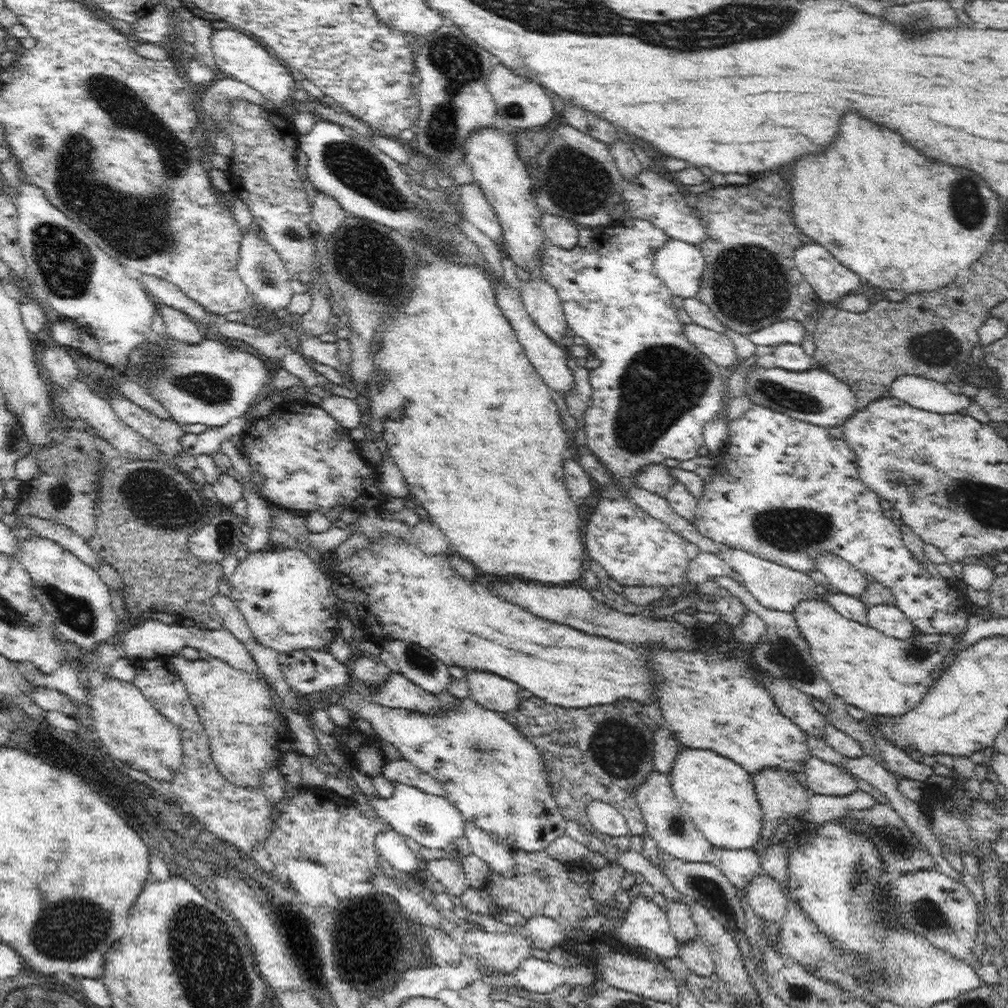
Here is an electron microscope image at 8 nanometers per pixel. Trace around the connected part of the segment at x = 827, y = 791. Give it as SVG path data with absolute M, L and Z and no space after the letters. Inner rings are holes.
M818 757L810 759L805 775L811 794L846 798L852 796L856 790L861 790L851 774Z

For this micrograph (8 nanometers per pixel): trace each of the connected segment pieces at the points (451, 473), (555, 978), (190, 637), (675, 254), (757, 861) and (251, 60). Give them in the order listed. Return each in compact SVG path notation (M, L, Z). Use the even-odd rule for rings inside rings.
M424 246L420 248L422 250L422 272L418 273L418 288L414 290L414 296L412 296L412 304L408 304L406 312L402 316L396 318L396 322L390 324L390 330L386 332L386 326L383 328L385 335L383 337L382 349L380 352L375 354L375 363L378 364L378 369L381 371L388 372L390 374L390 380L398 386L398 390L402 390L402 396L410 400L410 406L406 408L406 414L402 420L391 420L386 419L388 422L383 420L383 435L382 437L386 441L386 446L388 447L388 452L391 455L393 461L398 465L398 468L402 471L404 478L410 485L411 498L417 503L418 506L422 507L428 516L436 521L436 524L440 527L440 530L444 533L446 540L450 546L450 551L452 553L458 554L466 560L469 560L473 565L480 570L480 573L490 574L494 578L498 578L500 581L522 581L530 585L549 585L553 584L555 587L572 585L576 580L585 573L587 568L587 551L586 546L582 544L582 518L580 518L580 510L578 510L578 502L572 498L568 483L566 482L565 472L564 472L564 454L567 449L567 433L566 429L563 427L563 423L560 420L559 411L556 408L556 403L550 395L551 388L538 375L538 372L534 369L531 364L530 359L526 356L525 351L522 346L518 343L512 328L508 325L506 318L501 314L501 311L496 305L496 299L494 299L494 293L492 293L492 287L490 287L490 281L486 279L484 271L472 267L462 267L462 265L454 265L450 261L444 261L444 259L438 256L436 250Z
M532 957L522 962L514 975L527 992L555 996L554 990L561 984L568 984L572 988L579 984L588 987L598 972L594 962L583 962L576 970L568 971L550 961Z
M146 618L146 620L133 625L133 628L125 632L122 648L125 649L127 656L132 660L141 658L150 660L161 658L165 654L174 657L186 646L191 646L197 650L205 650L210 657L217 656L242 670L256 669L256 665L254 665L250 653L246 651L246 647L238 642L238 639L234 639L232 633L223 626L219 629L210 630L192 627L188 624L178 624L177 622L166 624L158 618Z
M670 239L670 242L658 251L654 263L657 275L664 281L666 287L671 293L680 296L680 298L694 298L700 292L702 277L705 273L706 259L701 249L676 239Z
M753 849L718 851L723 862L720 866L721 871L732 883L734 889L738 891L740 898L747 900L747 888L750 883L761 874L762 863L761 856Z
M216 29L211 36L211 49L219 70L230 74L238 82L244 83L256 90L262 102L258 105L261 110L280 116L288 115L292 109L286 107L286 100L298 87L292 74L286 71L282 61L270 56L256 40L246 34L232 29Z

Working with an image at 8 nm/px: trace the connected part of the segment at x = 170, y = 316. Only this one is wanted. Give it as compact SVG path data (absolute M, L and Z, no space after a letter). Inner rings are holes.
M162 307L160 315L166 323L166 338L174 338L174 340L190 342L190 344L200 344L204 340L199 322L194 322L188 314Z

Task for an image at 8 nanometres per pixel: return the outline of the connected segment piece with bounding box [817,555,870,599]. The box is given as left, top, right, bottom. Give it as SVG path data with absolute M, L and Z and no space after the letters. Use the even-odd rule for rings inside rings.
M822 555L817 564L819 564L817 570L825 574L828 584L835 591L854 598L864 598L870 583L862 571L834 555Z

